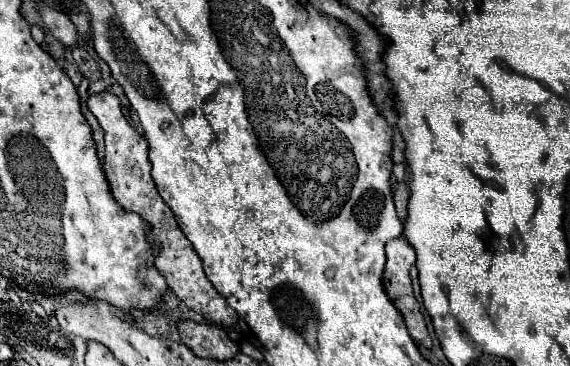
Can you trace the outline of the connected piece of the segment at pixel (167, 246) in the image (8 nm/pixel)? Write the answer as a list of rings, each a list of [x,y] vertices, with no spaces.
[[[105,90],[99,94],[91,94],[87,100],[89,110],[93,112],[93,116],[99,120],[101,128],[105,130],[105,176],[109,180],[113,198],[127,210],[127,212],[137,212],[149,226],[149,240],[159,246],[159,252],[155,256],[155,268],[165,276],[167,286],[179,296],[179,300],[183,300],[191,310],[199,312],[201,316],[205,316],[205,320],[219,324],[219,326],[233,326],[237,322],[237,314],[233,312],[233,308],[223,300],[223,296],[219,296],[219,292],[213,288],[213,284],[207,280],[203,268],[201,268],[201,258],[197,256],[197,252],[193,250],[191,242],[187,240],[187,236],[181,232],[181,228],[177,226],[171,208],[163,202],[163,198],[159,196],[153,180],[151,180],[151,164],[147,158],[147,142],[141,134],[135,132],[135,128],[131,128],[121,112],[121,104],[119,98]]]

